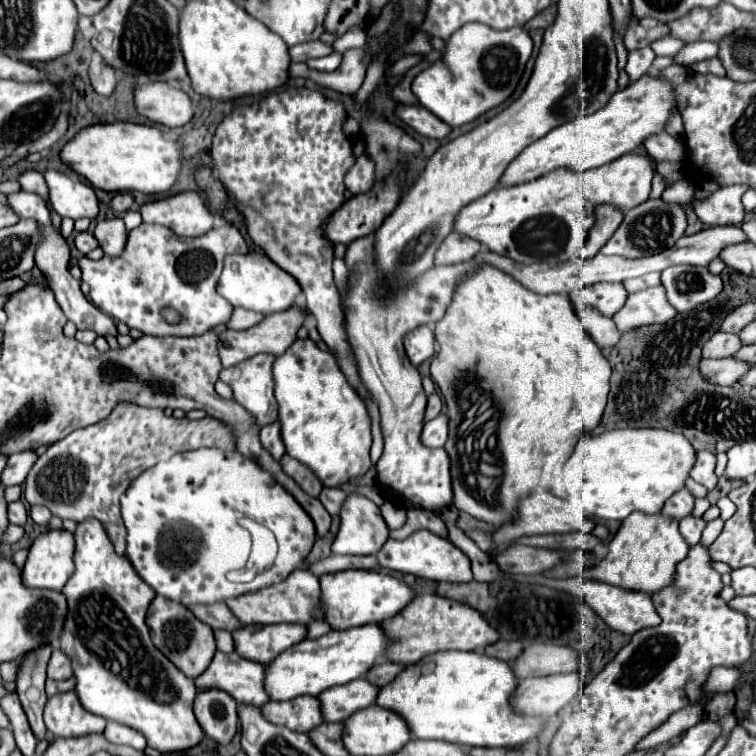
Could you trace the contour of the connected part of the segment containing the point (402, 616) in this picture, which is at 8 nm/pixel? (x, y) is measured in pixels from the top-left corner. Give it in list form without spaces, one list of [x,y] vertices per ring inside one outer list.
[[[428,594],[416,596],[400,614],[380,624],[388,636],[394,636],[394,644],[388,648],[388,658],[398,664],[418,664],[422,658],[444,650],[484,650],[500,640],[498,630],[468,604],[456,604],[442,596]]]

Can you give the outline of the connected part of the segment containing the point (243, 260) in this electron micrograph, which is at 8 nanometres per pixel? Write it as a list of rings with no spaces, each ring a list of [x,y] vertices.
[[[232,254],[224,260],[218,294],[226,298],[234,308],[244,308],[270,316],[274,312],[292,308],[294,298],[300,294],[300,284],[264,254]]]

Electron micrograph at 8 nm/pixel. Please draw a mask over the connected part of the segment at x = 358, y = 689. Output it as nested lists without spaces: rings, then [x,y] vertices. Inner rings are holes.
[[[366,678],[354,680],[354,684],[346,684],[342,688],[330,688],[330,692],[322,692],[318,696],[326,722],[344,722],[354,712],[374,706],[380,688],[370,684]]]

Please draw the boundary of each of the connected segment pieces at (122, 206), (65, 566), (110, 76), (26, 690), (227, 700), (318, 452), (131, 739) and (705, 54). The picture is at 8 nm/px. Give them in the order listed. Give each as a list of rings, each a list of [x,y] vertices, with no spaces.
[[[118,192],[114,198],[112,198],[112,202],[110,202],[110,206],[112,206],[112,210],[116,212],[116,214],[124,214],[130,206],[132,206],[132,196],[128,194],[128,192]]]
[[[46,530],[46,532],[42,532],[34,540],[34,544],[30,546],[28,560],[22,568],[22,582],[26,584],[26,588],[62,590],[66,580],[74,572],[72,554],[74,554],[74,536],[70,532],[64,532],[64,530]]]
[[[104,66],[102,68],[102,74],[98,78],[92,78],[92,86],[94,86],[94,90],[100,96],[112,96],[114,90],[116,90],[116,86],[118,86],[116,72],[110,66]]]
[[[42,644],[18,660],[18,672],[16,672],[16,694],[22,702],[32,732],[38,740],[46,736],[42,714],[46,706],[44,682],[46,682],[46,664],[50,656],[52,656],[52,646]]]
[[[200,692],[194,700],[194,714],[204,734],[218,744],[228,744],[238,730],[236,700],[226,692]]]
[[[310,338],[296,340],[274,360],[274,392],[286,454],[316,472],[324,486],[346,484],[352,476],[366,474],[370,464],[370,414],[346,382],[334,356],[320,350]]]
[[[108,722],[106,730],[104,730],[104,738],[112,744],[126,744],[126,746],[132,746],[136,750],[146,748],[146,738],[138,730],[128,728],[124,724],[118,724],[118,722]]]
[[[690,42],[690,44],[684,44],[684,48],[674,56],[674,64],[690,66],[694,62],[712,58],[716,54],[718,54],[716,42]]]

